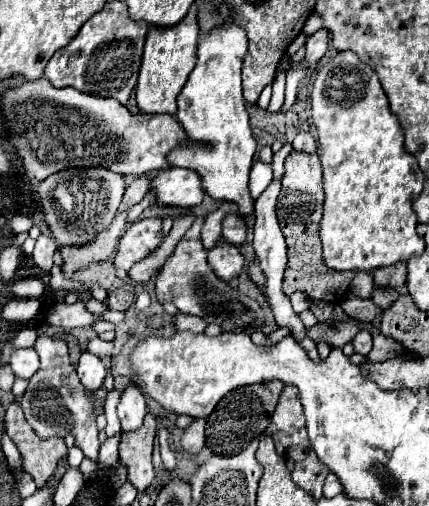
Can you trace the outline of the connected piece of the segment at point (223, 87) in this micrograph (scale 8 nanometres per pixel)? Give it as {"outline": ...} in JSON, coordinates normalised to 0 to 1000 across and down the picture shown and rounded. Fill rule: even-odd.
{"outline":[[[536,32],[462,75],[457,103],[457,130],[443,142],[434,170],[415,186],[410,233],[448,281],[485,281],[499,289],[499,300],[401,300],[392,320],[457,336],[471,348],[476,375],[494,391],[550,399],[555,423],[573,431],[592,419],[592,395],[578,379],[578,340],[597,300],[597,281],[578,245],[578,221],[569,213],[559,154],[569,111],[578,103],[573,63]]]}

